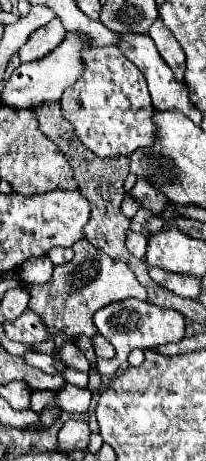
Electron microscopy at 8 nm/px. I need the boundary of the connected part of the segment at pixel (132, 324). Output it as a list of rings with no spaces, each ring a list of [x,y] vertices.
[[[140,299],[116,301],[116,303],[100,309],[94,315],[94,325],[114,345],[116,357],[112,359],[112,363],[116,365],[116,369],[126,361],[128,353],[136,347],[138,349],[146,349],[146,347],[152,349],[158,345],[166,345],[166,343],[184,339],[184,317],[178,311],[158,309],[156,305],[152,305],[148,301],[140,301]]]

